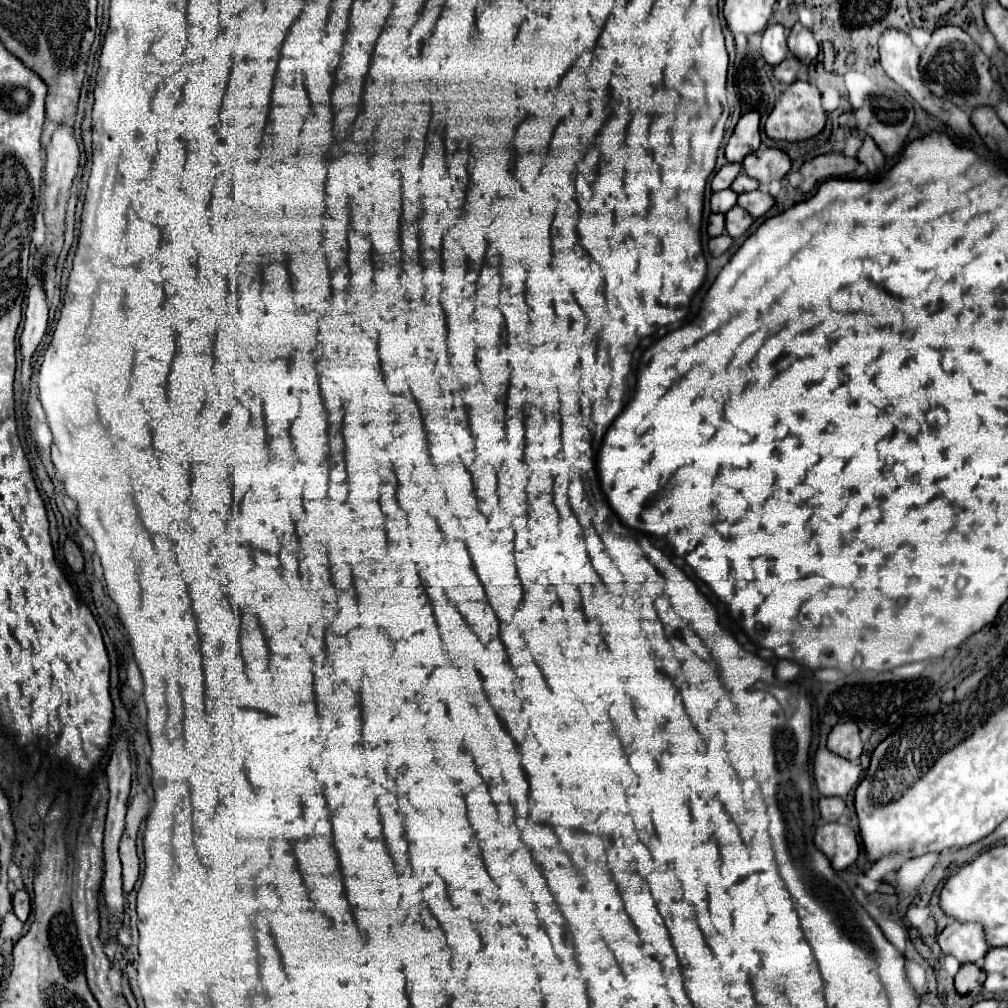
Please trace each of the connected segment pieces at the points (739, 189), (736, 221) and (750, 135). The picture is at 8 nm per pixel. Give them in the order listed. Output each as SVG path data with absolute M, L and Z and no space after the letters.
M739 174L733 184L731 184L731 190L735 190L737 194L743 194L743 192L751 192L751 190L757 190L759 188L759 182L757 180L751 180L747 174Z
M733 206L733 208L725 214L725 230L727 230L727 234L733 236L733 238L743 236L743 234L749 230L751 224L753 224L751 214L745 212L745 210L739 208L739 206Z
M747 112L737 122L733 136L725 148L725 156L729 162L743 162L743 158L759 148L759 112Z

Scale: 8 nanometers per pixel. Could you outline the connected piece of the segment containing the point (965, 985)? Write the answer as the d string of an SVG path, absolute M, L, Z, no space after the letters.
M961 964L955 976L955 988L959 994L969 994L985 982L985 972L977 964Z

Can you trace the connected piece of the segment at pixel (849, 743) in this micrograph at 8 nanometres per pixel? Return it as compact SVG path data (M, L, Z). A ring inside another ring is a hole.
M839 722L829 738L827 738L827 748L847 760L857 760L863 752L863 742L859 736L859 726L855 722Z

